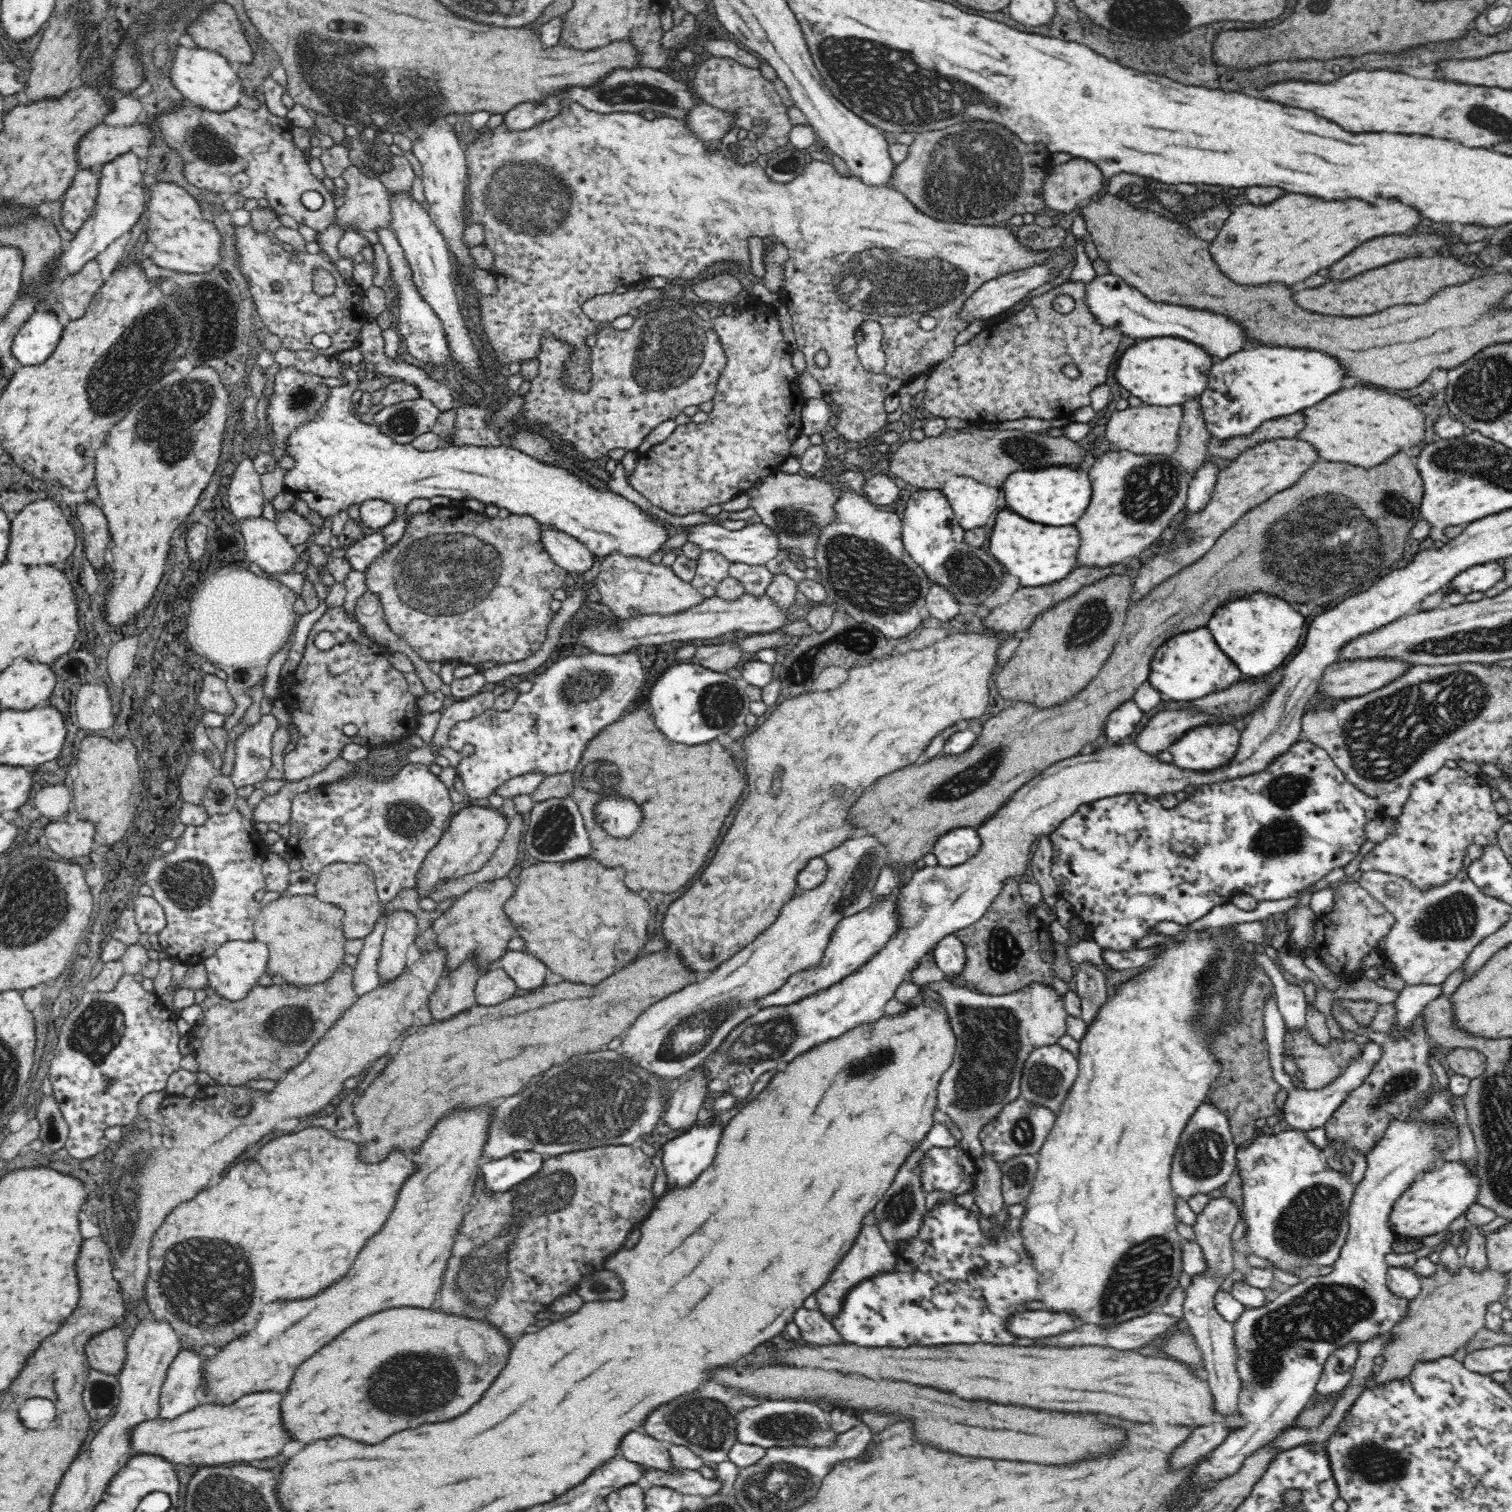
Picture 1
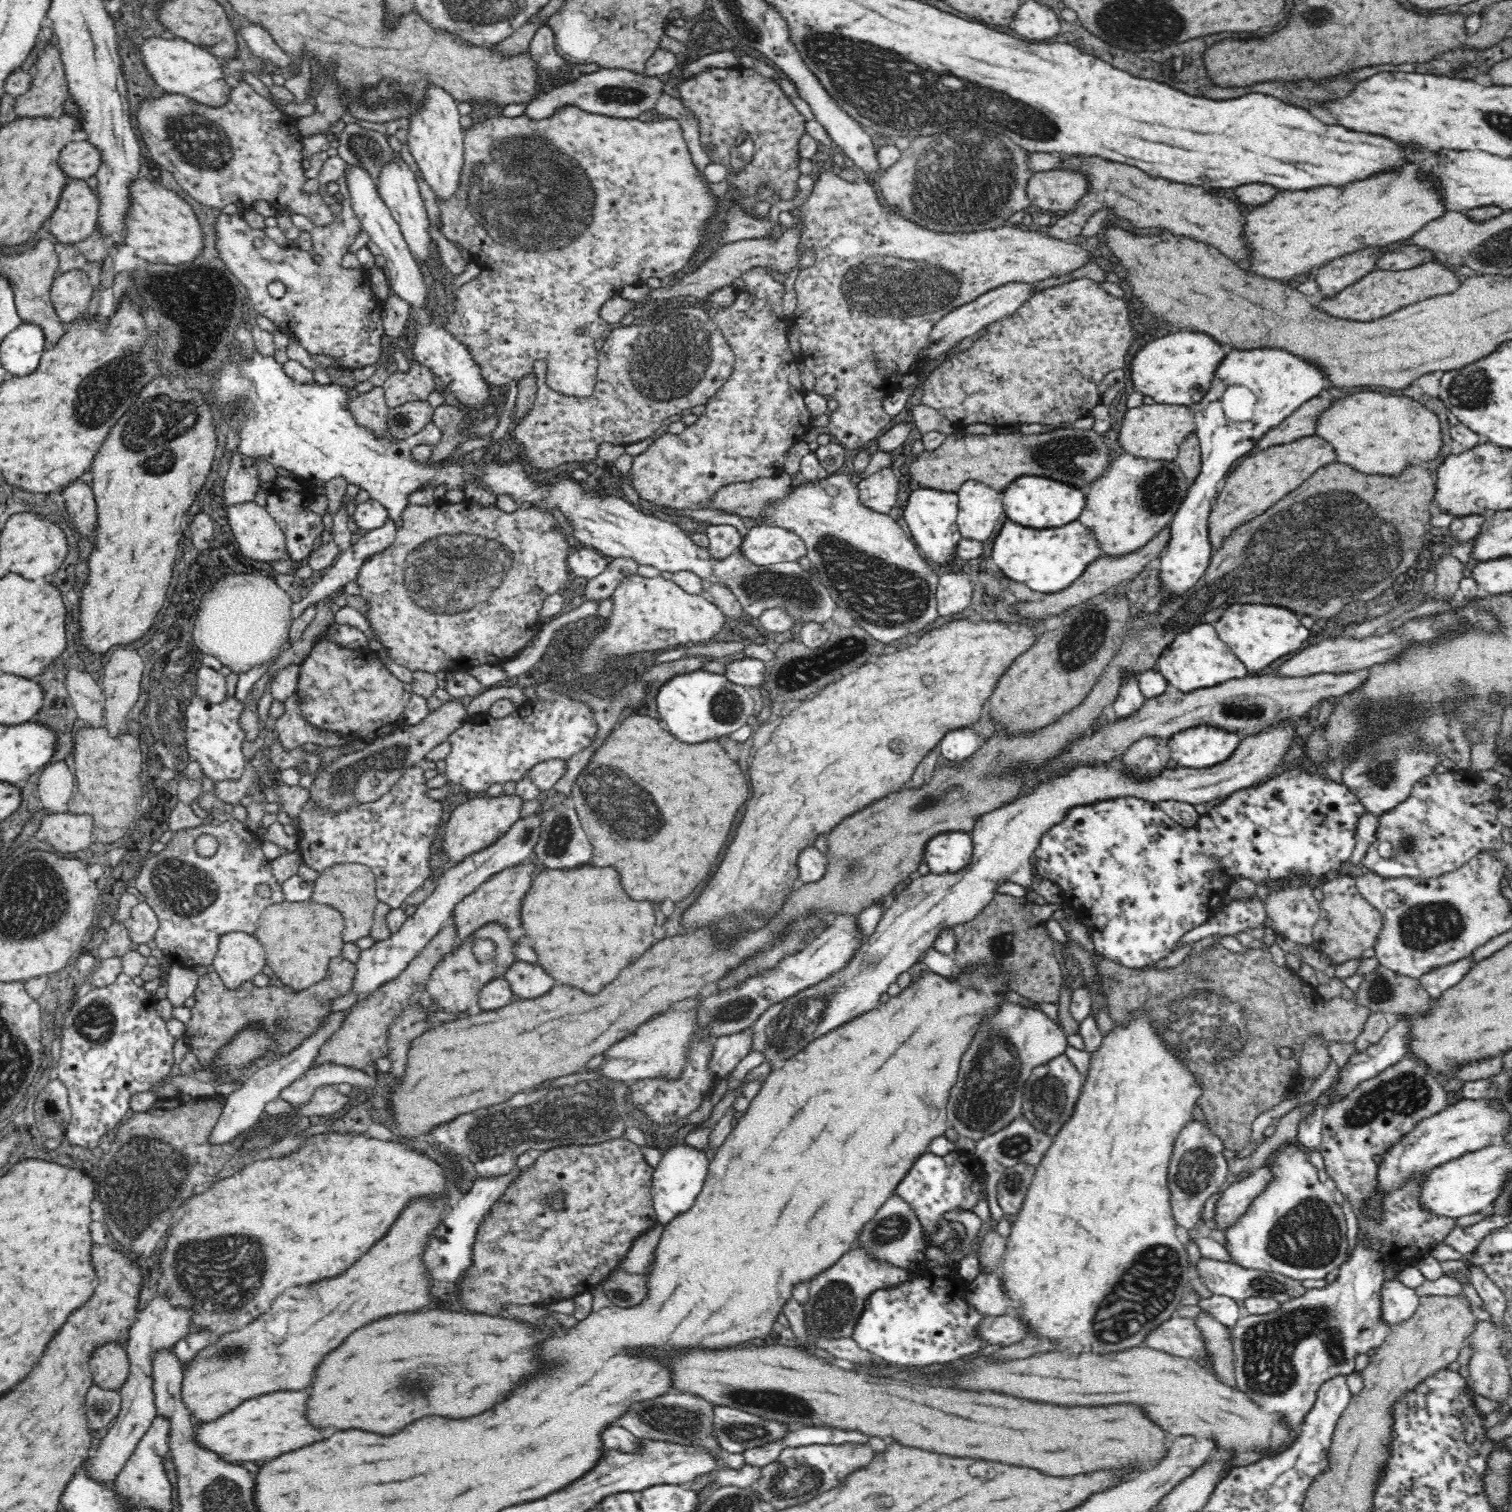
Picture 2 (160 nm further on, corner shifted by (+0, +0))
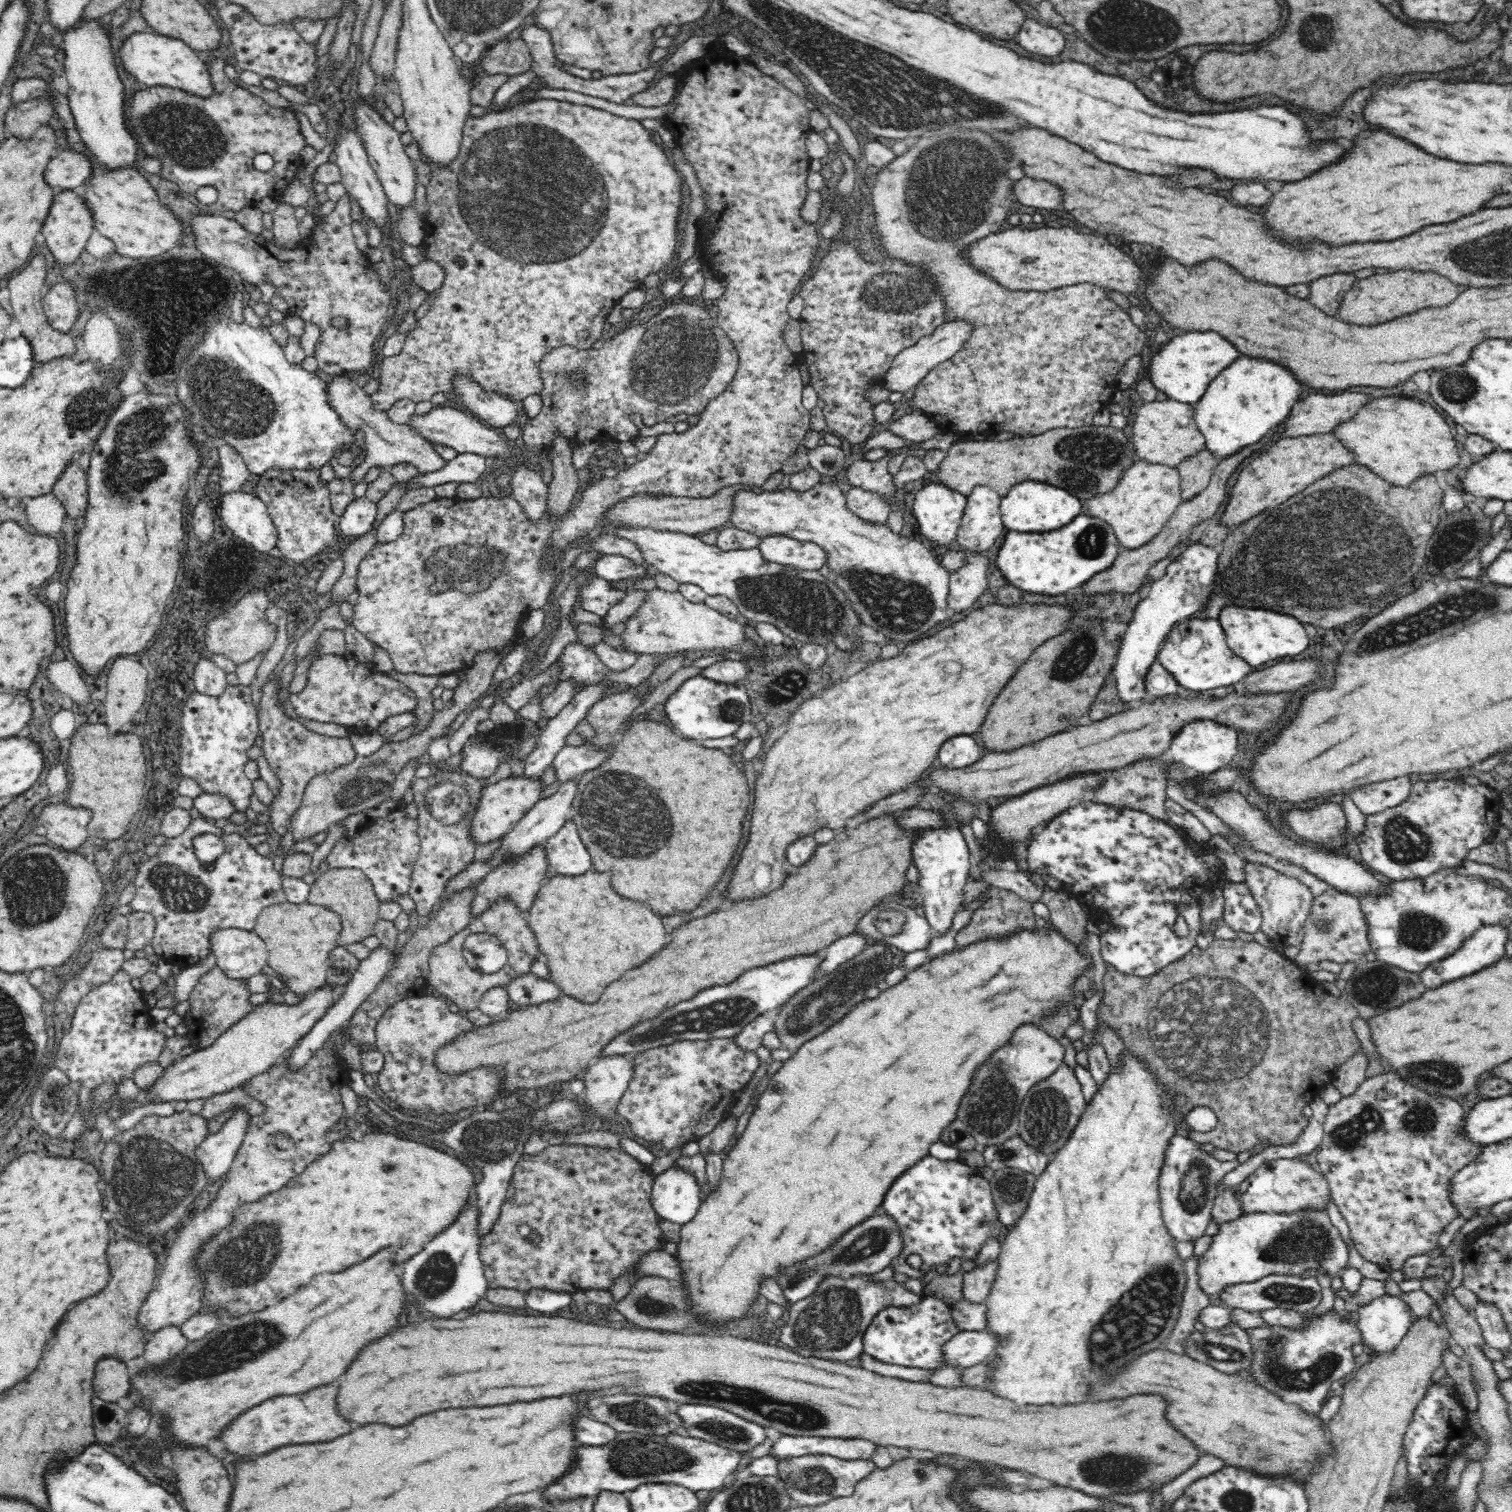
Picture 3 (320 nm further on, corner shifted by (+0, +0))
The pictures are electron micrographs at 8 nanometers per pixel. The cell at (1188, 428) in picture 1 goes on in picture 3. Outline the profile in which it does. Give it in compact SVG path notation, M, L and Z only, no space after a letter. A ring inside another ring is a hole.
M1205 448L1179 462L1177 469L1181 476L1181 500L1190 500L1207 487L1216 464L1214 455L1210 455Z

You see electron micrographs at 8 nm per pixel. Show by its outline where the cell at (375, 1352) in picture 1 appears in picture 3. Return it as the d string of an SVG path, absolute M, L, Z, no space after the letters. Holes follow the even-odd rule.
M496 1309L490 1312L478 1312L470 1314L464 1320L456 1318L434 1318L434 1320L422 1320L412 1322L402 1328L398 1328L392 1334L386 1334L378 1340L372 1340L360 1348L356 1358L348 1364L348 1368L342 1374L342 1382L336 1390L336 1410L346 1422L356 1424L386 1424L392 1428L400 1428L410 1424L414 1418L446 1410L446 1408L488 1408L488 1406L502 1406L512 1402L526 1402L526 1400L538 1400L546 1396L560 1396L566 1392L578 1392L582 1388L630 1388L632 1392L662 1396L668 1400L676 1400L674 1404L707 1404L726 1410L741 1416L742 1418L761 1424L768 1428L775 1428L781 1433L796 1436L821 1436L828 1438L864 1438L880 1446L898 1446L898 1448L920 1448L920 1450L932 1450L938 1454L956 1454L970 1460L982 1460L982 1462L996 1462L1008 1468L1018 1468L1032 1472L1036 1476L1042 1476L1046 1480L1054 1480L1060 1486L1072 1486L1084 1492L1092 1492L1092 1496L1103 1497L1110 1493L1131 1493L1140 1489L1158 1489L1164 1484L1171 1482L1186 1470L1190 1469L1200 1458L1196 1447L1190 1440L1182 1438L1170 1424L1164 1420L1164 1400L1158 1396L1130 1396L1126 1400L1110 1400L1110 1402L1084 1402L1084 1404L1068 1404L1068 1406L1044 1406L1044 1404L1030 1404L1024 1408L1018 1408L1010 1398L1000 1398L998 1394L992 1394L988 1390L976 1390L976 1388L944 1388L944 1386L932 1386L932 1384L920 1384L920 1382L906 1382L906 1380L894 1380L870 1374L866 1370L860 1370L856 1366L840 1364L834 1360L822 1360L814 1356L802 1356L792 1350L784 1350L778 1346L760 1344L754 1340L740 1340L732 1336L686 1336L686 1334L660 1334L660 1332L648 1332L648 1330L614 1330L614 1328L598 1328L592 1324L578 1324L570 1322L566 1318L546 1318L547 1315L536 1316L512 1316L504 1314L506 1310Z

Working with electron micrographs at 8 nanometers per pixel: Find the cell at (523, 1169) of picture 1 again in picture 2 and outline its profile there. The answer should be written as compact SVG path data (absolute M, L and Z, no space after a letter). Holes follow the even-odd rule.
M528 1150L516 1158L516 1164L507 1173L488 1177L478 1176L469 1191L461 1200L458 1200L457 1204L454 1204L452 1210L448 1212L446 1220L443 1221L442 1227L438 1228L436 1238L432 1240L432 1244L429 1243L425 1252L426 1265L430 1269L430 1275L435 1284L439 1282L454 1284L454 1281L458 1280L461 1270L470 1264L471 1248L475 1241L476 1230L482 1224L482 1217L490 1210L492 1204L506 1192L506 1188L510 1188L510 1184L513 1184L514 1180L518 1180L528 1168L534 1167L540 1156L539 1151Z

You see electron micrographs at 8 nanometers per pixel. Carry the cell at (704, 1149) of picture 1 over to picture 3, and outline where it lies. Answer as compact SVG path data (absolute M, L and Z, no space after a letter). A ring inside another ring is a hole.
M676 1164L653 1179L651 1201L658 1216L678 1225L690 1222L699 1209L702 1194L694 1172Z

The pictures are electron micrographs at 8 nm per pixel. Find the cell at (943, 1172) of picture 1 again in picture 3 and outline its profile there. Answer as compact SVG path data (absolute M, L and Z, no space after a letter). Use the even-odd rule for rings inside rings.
M934 1156L922 1158L912 1168L909 1168L896 1182L890 1186L888 1194L880 1211L888 1211L892 1217L898 1219L903 1229L904 1245L902 1254L890 1266L894 1272L904 1273L908 1278L922 1278L932 1268L946 1266L950 1260L957 1257L960 1260L974 1260L982 1243L990 1235L999 1235L1002 1224L998 1221L995 1211L991 1184L978 1173L978 1169L968 1166L961 1160L938 1160ZM907 1256L918 1256L922 1260L920 1268L908 1264Z

